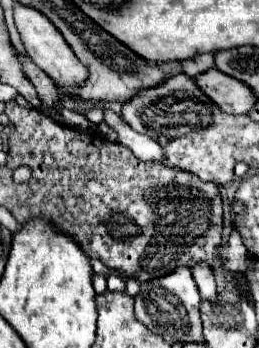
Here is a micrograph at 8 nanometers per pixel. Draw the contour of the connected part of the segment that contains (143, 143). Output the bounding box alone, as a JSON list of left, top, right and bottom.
[103,106,165,162]

